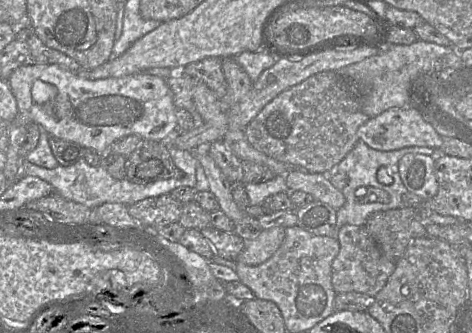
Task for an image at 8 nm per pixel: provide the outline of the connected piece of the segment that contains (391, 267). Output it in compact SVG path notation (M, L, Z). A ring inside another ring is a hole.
M346 224L342 226L337 241L340 247L339 253L331 265L331 283L334 291L336 293L357 292L374 297L385 286L388 278L395 270L396 263L392 263L386 258L363 225Z

